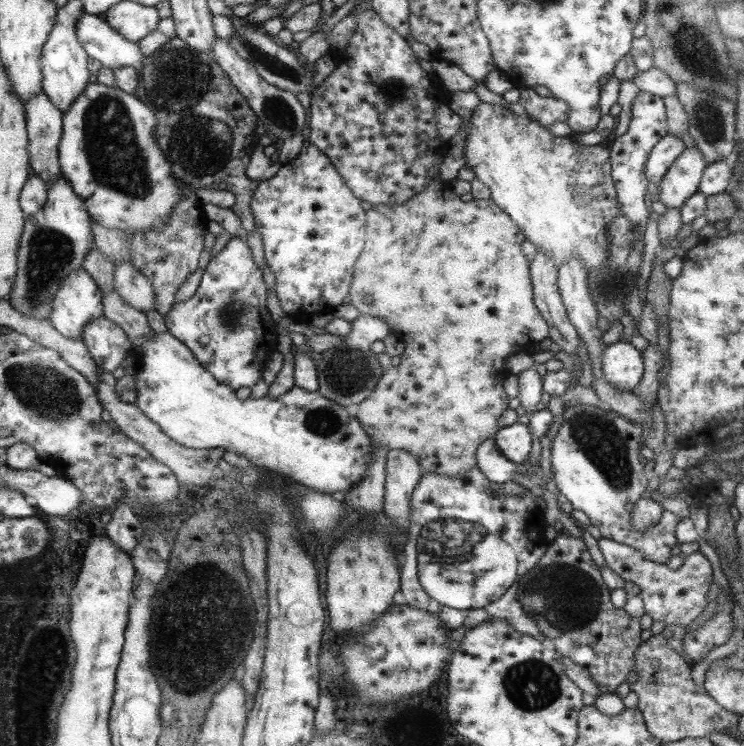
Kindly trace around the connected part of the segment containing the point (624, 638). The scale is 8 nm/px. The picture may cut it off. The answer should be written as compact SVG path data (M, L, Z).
M561 532L550 542L544 556L525 571L516 580L517 601L525 614L536 621L540 633L560 657L568 658L588 672L595 683L608 693L614 693L626 684L629 673L634 669L636 650L643 644L641 640L641 622L638 617L630 617L624 609L616 608L611 601L609 589L584 544L584 539L575 538Z

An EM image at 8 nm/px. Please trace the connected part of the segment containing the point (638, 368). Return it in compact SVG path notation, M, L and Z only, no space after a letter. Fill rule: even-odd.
M616 341L614 344L606 346L601 360L601 367L603 368L603 375L606 382L617 391L635 392L635 386L640 382L645 371L643 360L643 354L632 343Z

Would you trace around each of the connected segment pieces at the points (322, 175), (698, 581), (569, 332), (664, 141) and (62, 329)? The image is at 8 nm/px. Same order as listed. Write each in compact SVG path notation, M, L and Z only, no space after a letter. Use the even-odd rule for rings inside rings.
M306 138L297 159L282 165L272 179L257 184L251 210L256 231L262 236L265 262L276 278L276 295L287 316L309 322L315 314L334 312L350 292L355 264L365 247L367 212L328 157Z
M600 537L597 541L606 566L614 570L625 582L632 582L640 588L638 595L644 602L644 614L650 616L653 622L688 628L706 608L708 590L715 580L715 568L712 559L704 551L697 550L685 556L682 566L677 570L672 570L665 564L648 560L635 548L620 544L615 540Z
M537 250L537 255L532 264L529 265L529 269L531 270L534 304L548 323L549 337L553 340L553 347L560 348L566 354L576 355L576 348L578 348L581 338L574 325L570 322L566 307L562 302L562 297L560 297L560 290L558 289L559 269L554 264L554 259L551 256L547 256L545 250Z
M667 134L657 142L654 149L650 151L646 162L646 179L648 179L651 187L658 186L685 148L682 139L676 135Z
M83 268L62 279L49 320L64 338L83 340L84 327L101 316L103 293Z

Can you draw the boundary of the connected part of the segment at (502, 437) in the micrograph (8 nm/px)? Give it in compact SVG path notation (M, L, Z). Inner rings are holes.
M518 422L512 426L498 428L493 436L497 449L514 463L523 463L529 458L533 439L529 426Z

